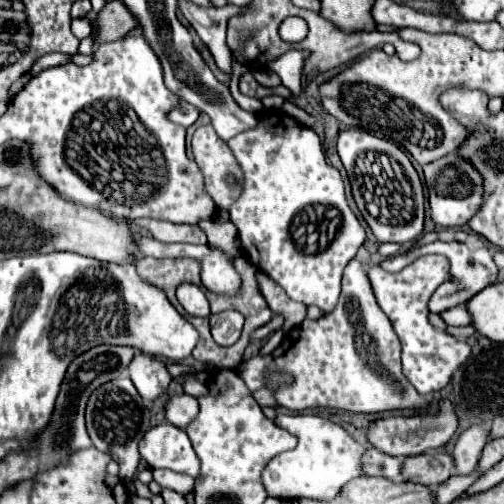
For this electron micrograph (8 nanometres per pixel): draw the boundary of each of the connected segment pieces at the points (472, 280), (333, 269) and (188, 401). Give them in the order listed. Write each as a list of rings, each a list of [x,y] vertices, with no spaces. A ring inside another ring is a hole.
[[[435,241],[435,243],[429,243],[429,245],[421,245],[421,247],[417,247],[417,249],[407,251],[407,253],[399,253],[399,255],[395,255],[395,257],[385,259],[385,261],[381,263],[381,267],[387,269],[387,271],[397,273],[397,271],[401,271],[405,265],[413,263],[417,257],[427,255],[427,253],[439,253],[439,255],[445,255],[445,257],[451,261],[451,279],[445,281],[445,283],[439,287],[439,291],[435,293],[435,297],[439,297],[437,305],[441,305],[441,311],[451,309],[451,307],[457,307],[457,305],[465,305],[471,297],[475,297],[475,295],[477,295],[479,291],[483,291],[487,285],[493,285],[493,283],[497,281],[499,269],[497,269],[497,265],[495,265],[495,261],[493,261],[493,253],[491,253],[487,247],[469,249],[465,243],[457,243],[457,241],[453,241],[453,243]],[[453,279],[459,279],[459,283],[455,285]]]
[[[273,109],[259,113],[257,119],[259,127],[243,131],[241,135],[227,141],[243,171],[241,195],[229,209],[231,223],[237,227],[237,237],[243,247],[243,255],[259,271],[279,283],[289,299],[305,305],[317,305],[323,313],[331,313],[339,301],[343,269],[363,245],[365,229],[355,217],[355,213],[349,209],[341,173],[325,159],[325,151],[317,133],[291,119],[289,115],[283,115],[281,111]]]
[[[177,395],[167,405],[167,421],[179,429],[185,429],[199,413],[199,403],[191,395]]]

